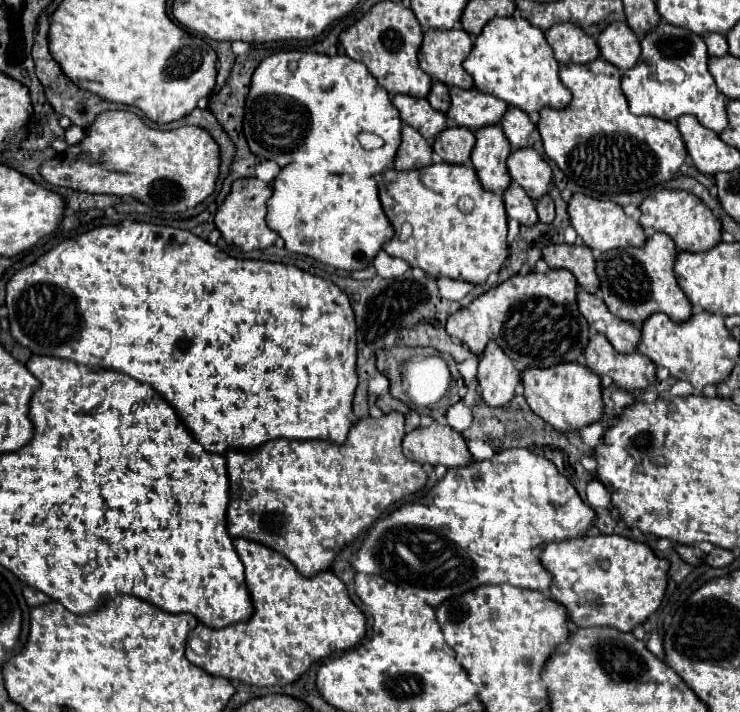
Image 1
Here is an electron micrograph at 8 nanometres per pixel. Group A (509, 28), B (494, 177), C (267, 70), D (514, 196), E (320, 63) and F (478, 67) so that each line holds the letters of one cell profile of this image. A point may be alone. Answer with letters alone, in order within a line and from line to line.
A F
B
C E
D

